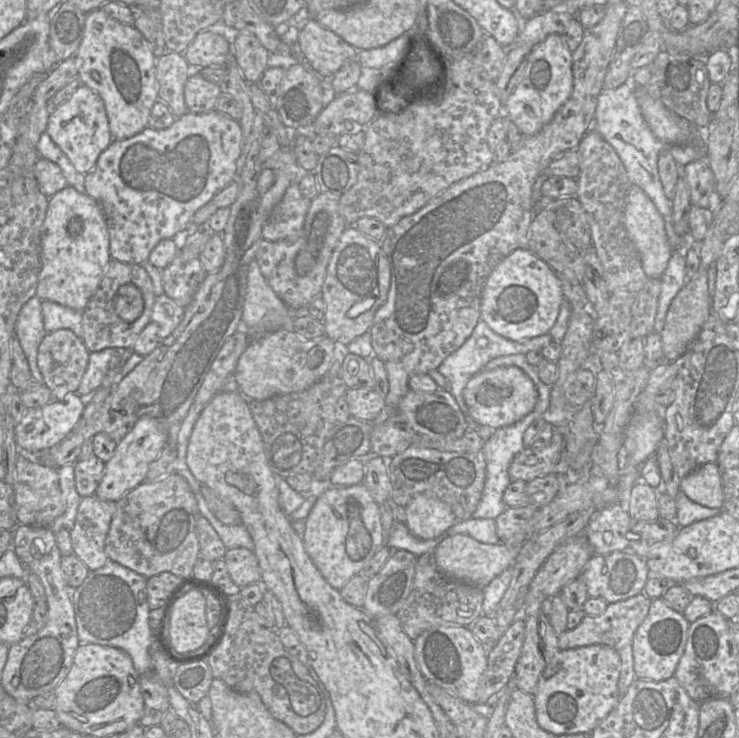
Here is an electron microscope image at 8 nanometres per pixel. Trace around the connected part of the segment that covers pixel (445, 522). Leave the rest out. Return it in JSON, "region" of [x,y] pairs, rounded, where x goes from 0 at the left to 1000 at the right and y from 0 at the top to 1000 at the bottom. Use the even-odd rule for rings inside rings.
{"region":[[[574,669],[563,671],[548,695],[553,720],[572,732],[594,728],[620,706],[606,683]]]}

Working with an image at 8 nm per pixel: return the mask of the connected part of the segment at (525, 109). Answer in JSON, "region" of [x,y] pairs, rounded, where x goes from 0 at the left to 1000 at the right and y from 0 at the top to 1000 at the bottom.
{"region":[[[744,46],[720,66],[706,108],[682,140],[682,152],[709,184],[721,184],[748,161],[774,122],[774,70],[758,46]]]}

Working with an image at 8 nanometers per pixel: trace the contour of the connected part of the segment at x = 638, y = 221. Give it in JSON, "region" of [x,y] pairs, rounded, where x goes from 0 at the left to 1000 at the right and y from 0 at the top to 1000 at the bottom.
{"region":[[[858,249],[851,255],[844,302],[848,317],[865,344],[871,370],[878,378],[894,378],[911,344],[900,313],[900,298],[870,256]]]}

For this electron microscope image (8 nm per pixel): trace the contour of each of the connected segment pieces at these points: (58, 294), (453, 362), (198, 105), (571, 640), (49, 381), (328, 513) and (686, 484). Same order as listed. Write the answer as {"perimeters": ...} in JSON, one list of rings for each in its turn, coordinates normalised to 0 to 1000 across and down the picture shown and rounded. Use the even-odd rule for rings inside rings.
{"perimeters":[[[[91,252],[66,268],[55,310],[55,366],[49,401],[112,421],[152,352],[147,316],[135,278]]],[[[650,432],[647,435],[637,455],[628,463],[628,466],[621,473],[618,473],[606,484],[604,484],[591,499],[591,501],[605,515],[605,524],[599,527],[605,528],[614,537],[633,573],[635,581],[644,584],[655,598],[658,598],[670,583],[662,577],[648,575],[635,561],[635,556],[628,541],[627,530],[636,512],[650,504],[654,497],[668,485],[693,480],[712,481],[714,477],[723,474],[732,476],[735,470],[740,469],[747,462],[748,458],[742,451],[717,459],[694,462],[668,450],[655,434]]],[[[260,99],[250,112],[250,141],[254,150],[264,154],[291,149],[299,127],[296,114],[280,110],[269,99]]],[[[870,802],[847,813],[823,817],[819,828],[809,835],[792,833],[786,843],[774,854],[765,854],[755,862],[756,881],[816,873],[828,877],[839,890],[840,907],[836,934],[843,942],[853,927],[861,920],[857,905],[855,867],[859,855],[874,837],[882,812]]],[[[78,446],[64,451],[51,470],[50,495],[60,520],[76,542],[104,531],[118,500],[122,477],[114,463],[93,446]]],[[[493,654],[440,663],[432,669],[413,707],[409,730],[414,748],[438,785],[456,799],[486,778],[513,743],[522,737],[514,686]]],[[[955,627],[920,649],[920,664],[943,683],[977,691],[978,664],[969,627]]]]}

